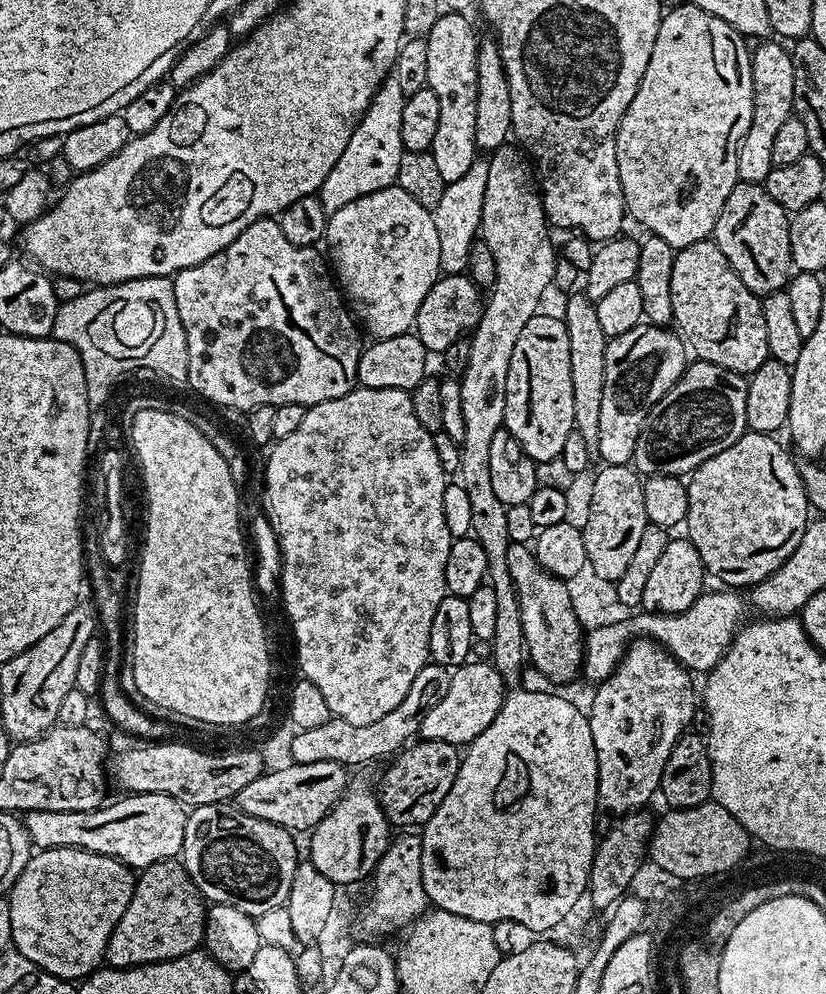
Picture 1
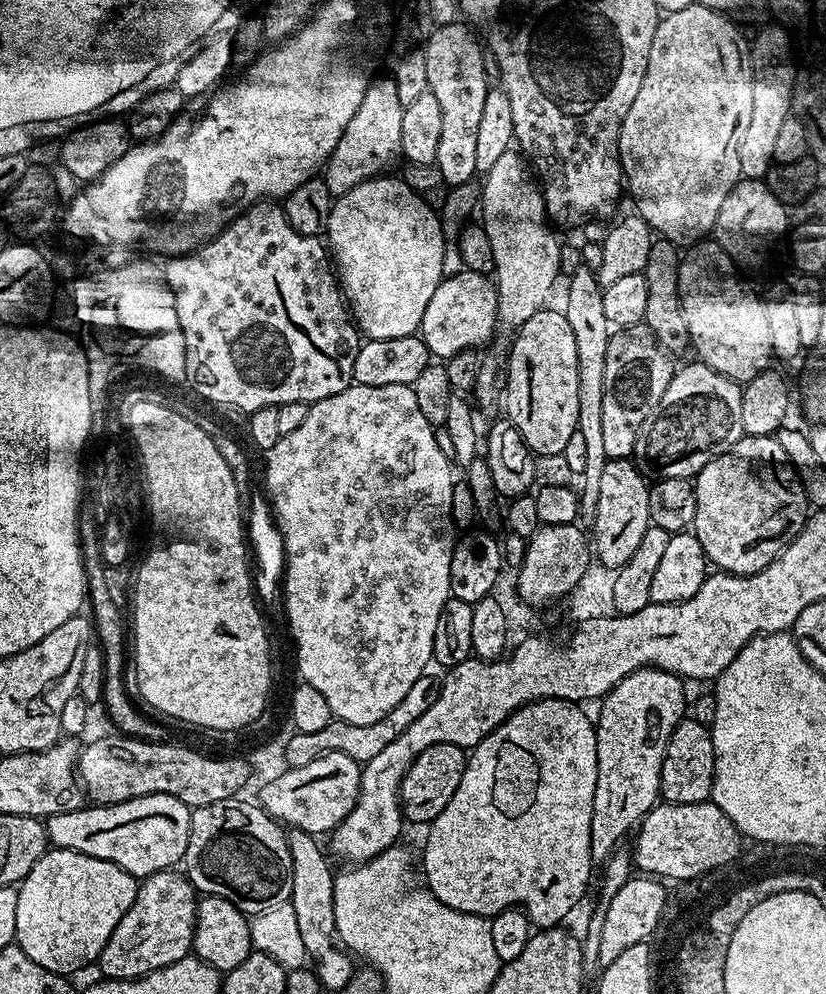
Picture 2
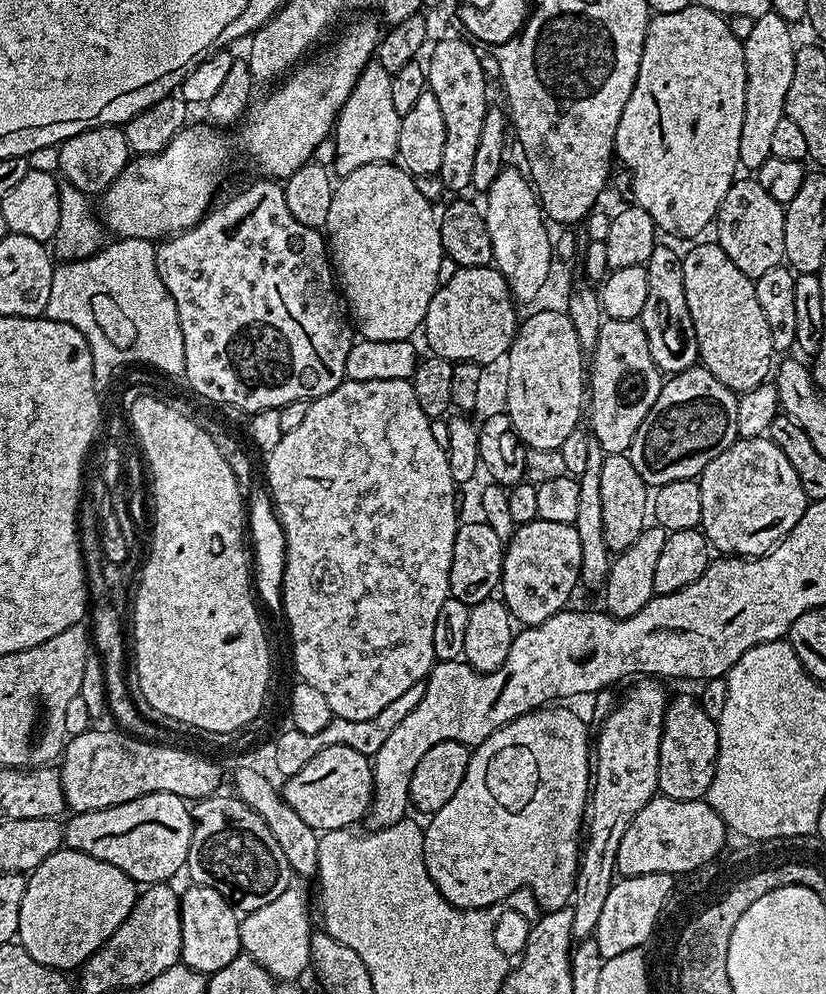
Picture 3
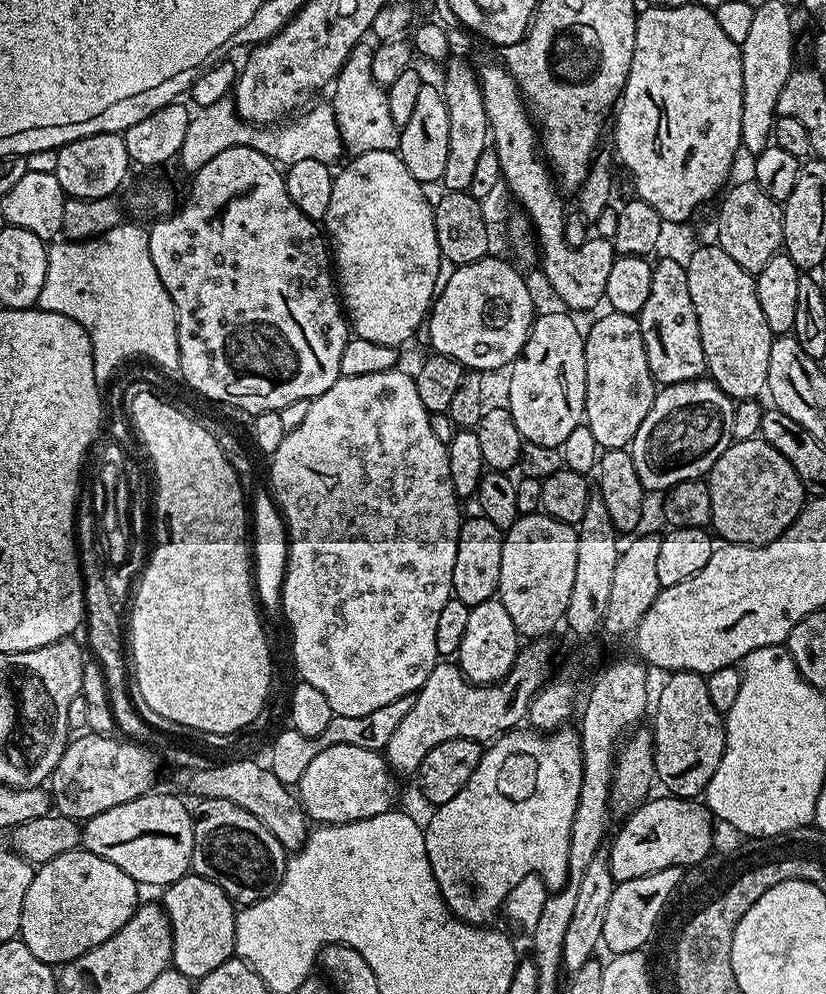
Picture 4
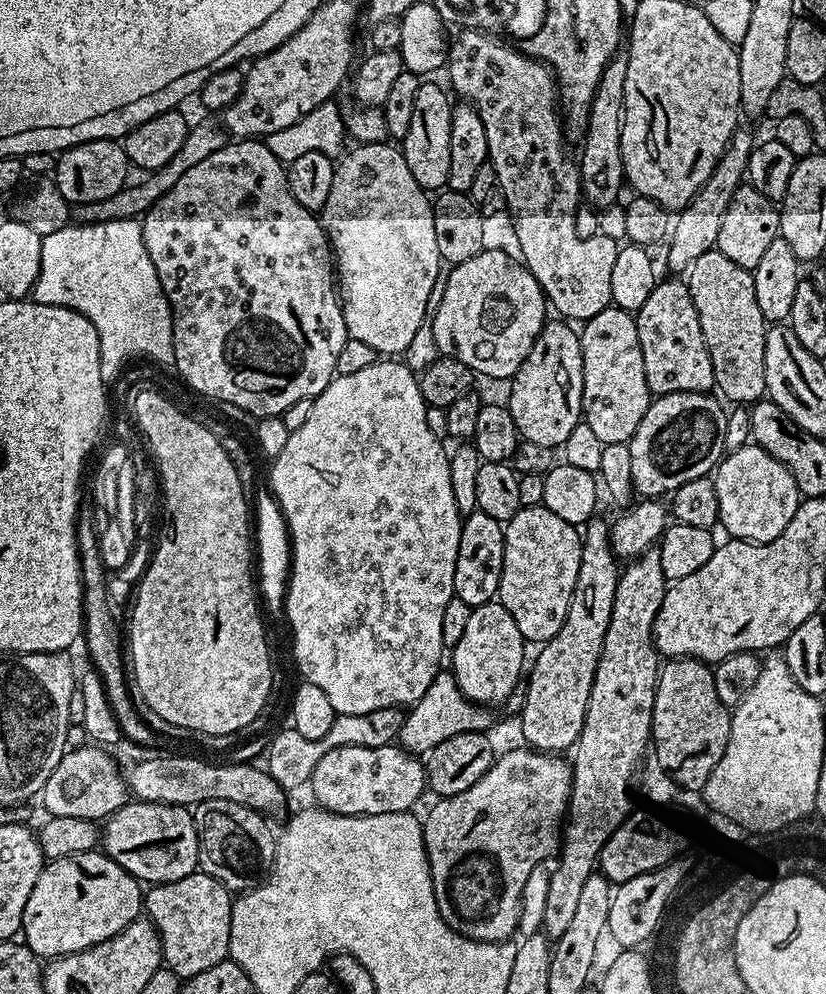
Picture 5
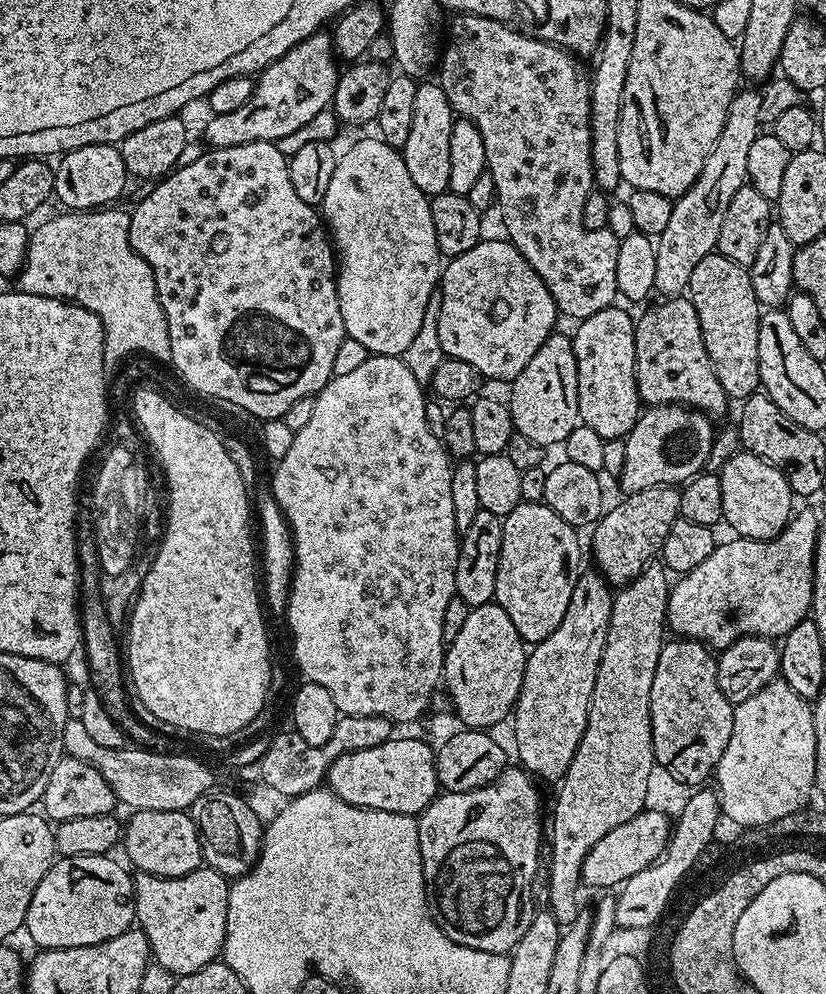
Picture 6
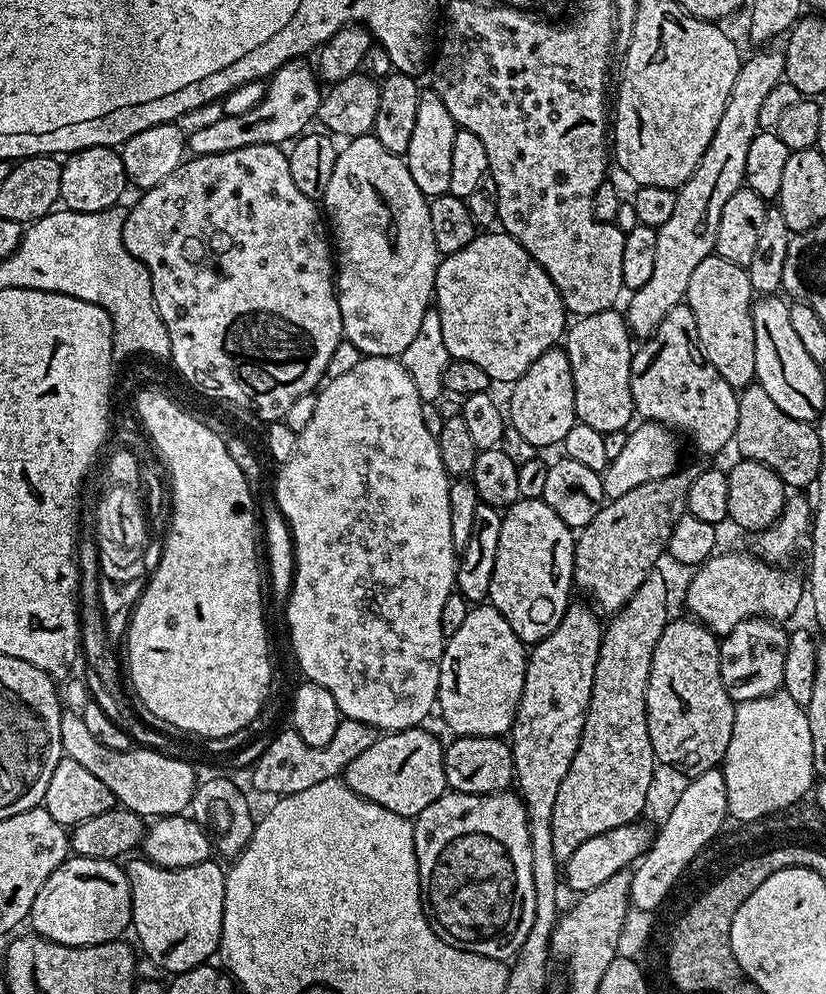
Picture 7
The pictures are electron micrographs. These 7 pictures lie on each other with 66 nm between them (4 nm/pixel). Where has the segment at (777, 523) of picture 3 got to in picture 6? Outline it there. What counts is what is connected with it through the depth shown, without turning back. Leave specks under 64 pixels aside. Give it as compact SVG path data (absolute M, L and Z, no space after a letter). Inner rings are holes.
M737 450L721 468L722 520L733 528L737 537L745 540L772 540L787 526L794 515L792 487L786 482L782 470L770 466L753 452Z

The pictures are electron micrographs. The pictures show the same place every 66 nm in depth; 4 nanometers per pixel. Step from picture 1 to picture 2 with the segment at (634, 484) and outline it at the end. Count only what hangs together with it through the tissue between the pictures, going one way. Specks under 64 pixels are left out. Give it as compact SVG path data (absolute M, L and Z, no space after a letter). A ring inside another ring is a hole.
M631 459L608 460L598 481L598 510L596 521L590 526L590 540L594 545L594 556L599 563L610 568L621 568L630 562L630 554L638 550L642 534L650 527L648 519L648 493L650 484L643 472Z

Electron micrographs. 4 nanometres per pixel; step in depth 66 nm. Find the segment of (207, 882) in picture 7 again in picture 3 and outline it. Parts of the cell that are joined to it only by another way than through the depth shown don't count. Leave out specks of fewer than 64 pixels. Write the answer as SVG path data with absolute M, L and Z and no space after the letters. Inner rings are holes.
M192 884L179 893L180 921L182 922L181 961L190 970L211 974L222 970L242 954L240 921L237 909L218 890L210 886Z

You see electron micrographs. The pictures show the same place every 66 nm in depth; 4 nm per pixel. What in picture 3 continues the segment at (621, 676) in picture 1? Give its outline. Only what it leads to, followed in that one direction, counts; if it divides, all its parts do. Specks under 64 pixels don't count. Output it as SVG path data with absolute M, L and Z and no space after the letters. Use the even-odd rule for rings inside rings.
M640 682L636 689L609 714L600 728L600 741L594 744L594 779L590 784L590 819L586 824L586 847L580 853L576 874L573 937L582 941L591 937L602 915L606 894L617 879L616 859L622 837L630 822L652 801L658 789L658 758L664 733L666 699L656 682Z

